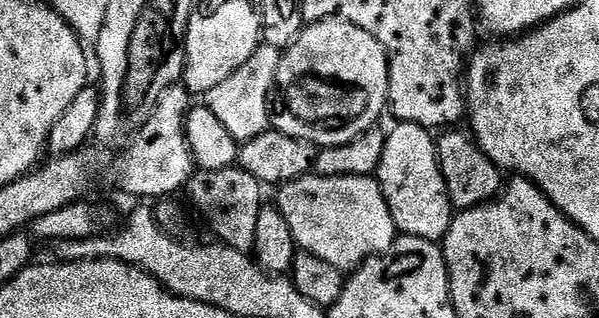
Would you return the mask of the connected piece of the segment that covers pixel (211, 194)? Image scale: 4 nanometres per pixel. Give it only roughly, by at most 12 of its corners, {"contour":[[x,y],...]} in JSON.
{"contour":[[239,165],[197,170],[186,196],[219,242],[248,253],[262,185]]}

